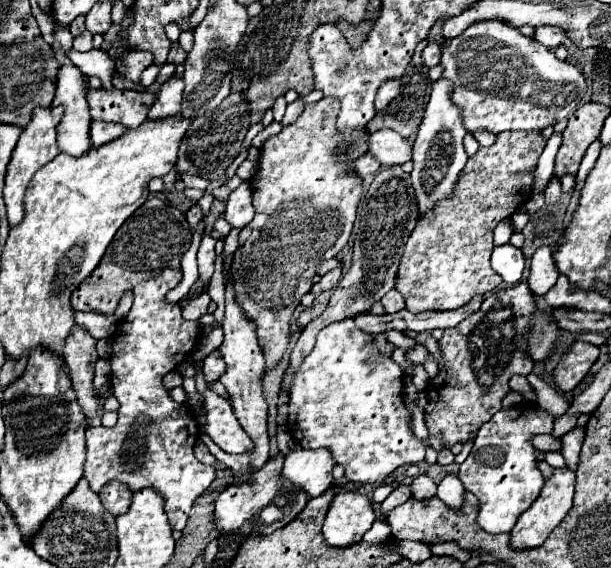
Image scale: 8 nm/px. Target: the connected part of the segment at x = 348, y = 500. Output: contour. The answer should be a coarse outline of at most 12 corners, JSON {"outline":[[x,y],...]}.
{"outline":[[342,489],[330,503],[324,539],[332,547],[362,541],[376,521],[372,501]]}

